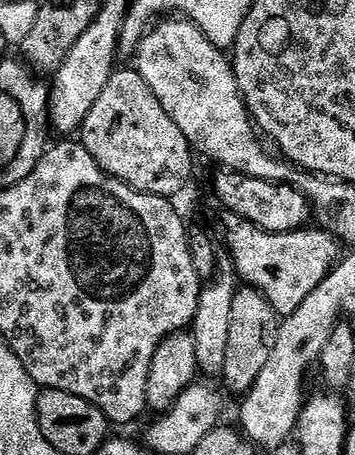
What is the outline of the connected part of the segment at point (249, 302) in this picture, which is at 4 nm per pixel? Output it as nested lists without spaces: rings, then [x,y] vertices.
[[[239,286],[232,297],[232,329],[228,333],[228,353],[224,356],[224,369],[220,376],[221,382],[226,382],[227,392],[230,390],[237,397],[242,397],[252,389],[252,385],[256,385],[256,377],[260,377],[268,357],[272,357],[279,322],[279,315],[260,292],[252,287]]]

